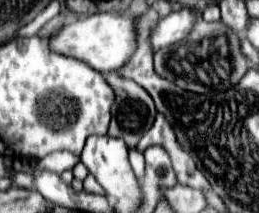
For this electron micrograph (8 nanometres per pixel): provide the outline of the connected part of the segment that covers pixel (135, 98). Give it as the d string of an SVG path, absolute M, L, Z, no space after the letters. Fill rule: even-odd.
M110 71L104 77L116 95L108 135L124 139L128 147L136 147L136 141L144 135L142 131L148 131L156 119L154 101L140 85L116 71Z

